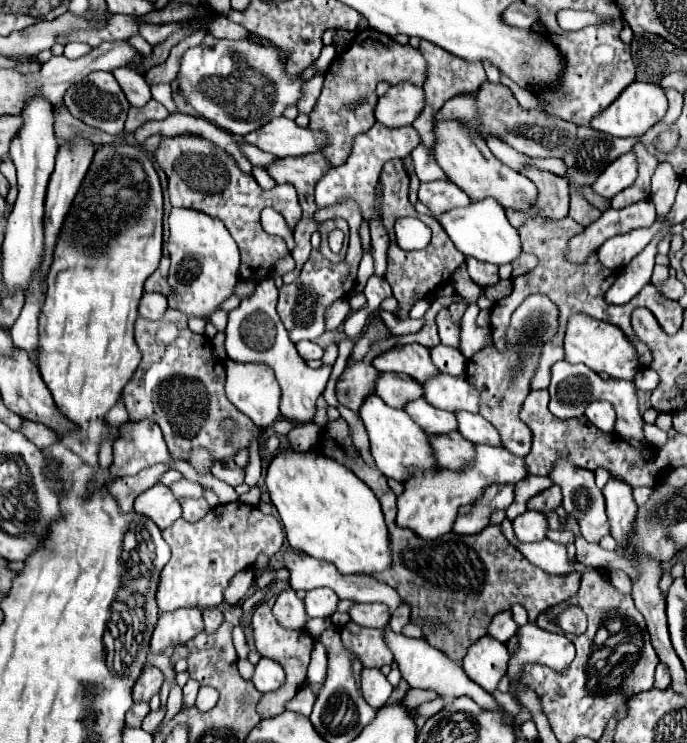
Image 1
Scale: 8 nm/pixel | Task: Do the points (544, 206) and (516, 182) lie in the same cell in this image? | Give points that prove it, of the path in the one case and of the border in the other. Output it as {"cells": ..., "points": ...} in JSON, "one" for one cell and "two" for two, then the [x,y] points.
{"cells":"two","points":[[506,210],[526,213],[538,198],[539,191],[536,184],[532,183],[532,180],[528,179],[521,172]]}

